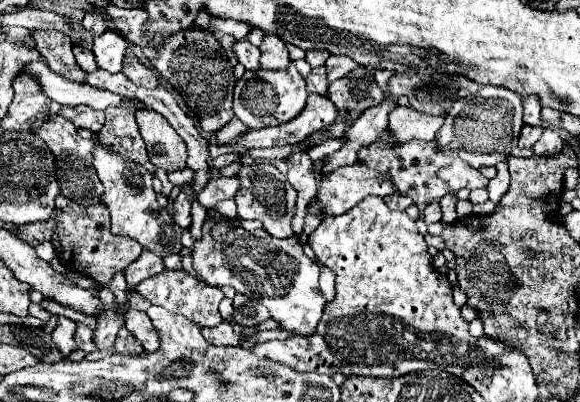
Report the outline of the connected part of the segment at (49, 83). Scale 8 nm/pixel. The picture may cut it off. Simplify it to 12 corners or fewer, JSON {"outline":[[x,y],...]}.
{"outline":[[43,59],[23,71],[59,105],[107,109],[121,95],[61,79]]}

